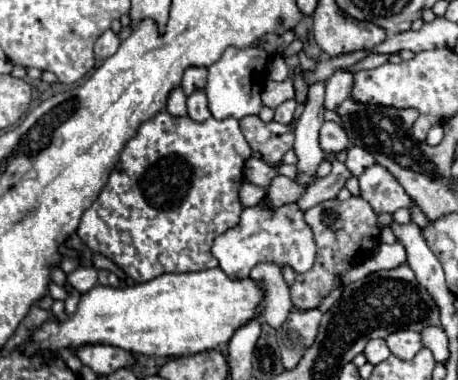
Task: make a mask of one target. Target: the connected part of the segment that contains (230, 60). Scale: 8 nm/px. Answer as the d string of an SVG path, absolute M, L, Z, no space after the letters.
M227 47L221 59L209 65L205 93L209 99L211 115L215 119L227 119L227 117L243 119L247 115L259 115L259 111L263 109L259 95L263 89L263 79L267 77L267 63L269 63L269 55L261 49Z

